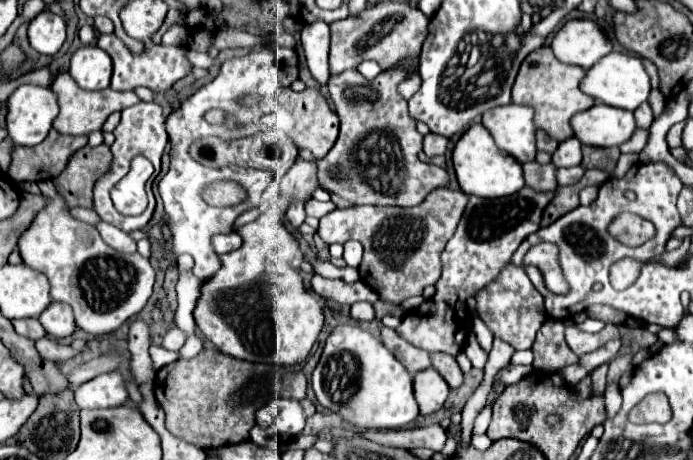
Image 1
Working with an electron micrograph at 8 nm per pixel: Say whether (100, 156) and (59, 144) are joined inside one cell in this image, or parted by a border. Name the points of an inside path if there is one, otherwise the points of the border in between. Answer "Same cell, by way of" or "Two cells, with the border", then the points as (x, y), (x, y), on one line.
Two cells, with the border (53, 179), (64, 171), (76, 150), (80, 150), (80, 148), (88, 145)

